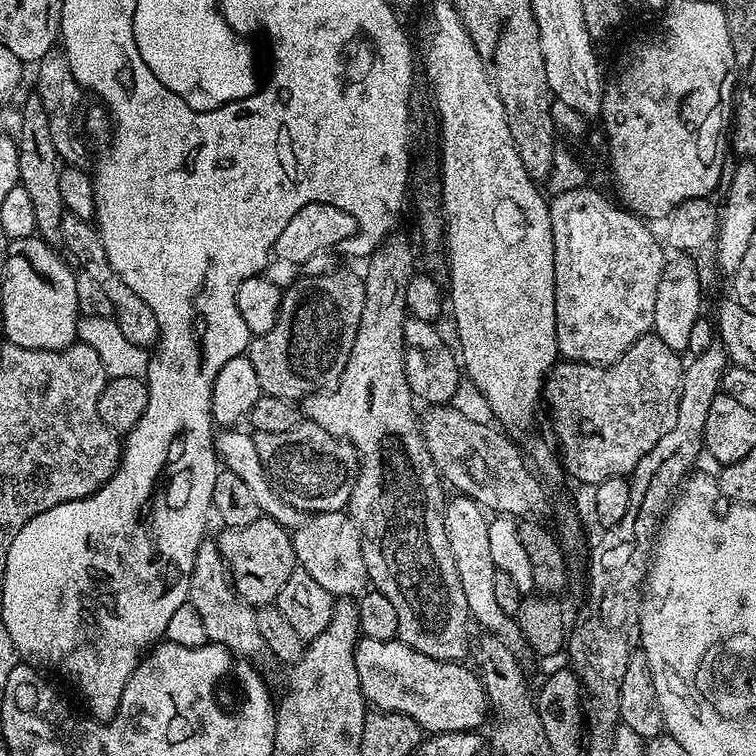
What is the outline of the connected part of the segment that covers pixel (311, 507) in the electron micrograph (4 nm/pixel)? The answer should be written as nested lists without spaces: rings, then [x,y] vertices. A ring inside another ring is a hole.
[[[301,422],[294,430],[282,434],[256,432],[254,439],[258,458],[262,462],[264,473],[268,475],[272,489],[290,506],[305,514],[338,512],[347,509],[348,499],[354,490],[354,482],[360,473],[360,459],[352,444],[331,436],[329,432],[322,430],[322,426],[307,422]]]

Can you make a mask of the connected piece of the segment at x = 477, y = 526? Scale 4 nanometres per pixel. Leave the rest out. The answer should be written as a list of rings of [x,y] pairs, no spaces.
[[[453,495],[445,503],[444,521],[446,522],[446,539],[450,541],[450,554],[454,554],[454,567],[458,569],[458,578],[462,581],[462,594],[466,594],[466,606],[469,617],[484,627],[485,633],[497,636],[512,653],[525,651],[524,636],[516,624],[516,617],[506,614],[494,598],[494,576],[496,567],[494,558],[490,558],[489,517],[485,509],[468,496]]]

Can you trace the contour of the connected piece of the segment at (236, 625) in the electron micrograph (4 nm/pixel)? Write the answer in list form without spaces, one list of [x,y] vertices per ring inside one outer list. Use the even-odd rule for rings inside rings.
[[[206,538],[200,543],[200,549],[194,558],[194,574],[190,574],[188,603],[194,606],[194,610],[198,610],[199,616],[202,617],[202,626],[206,626],[206,634],[211,643],[229,648],[241,658],[265,655],[262,634],[258,634],[256,608],[247,604],[232,589],[232,577],[228,574],[228,567],[215,539]]]

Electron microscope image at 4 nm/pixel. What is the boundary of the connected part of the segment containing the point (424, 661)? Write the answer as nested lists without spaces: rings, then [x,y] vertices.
[[[361,638],[356,642],[354,654],[354,666],[358,670],[358,682],[365,701],[373,709],[414,718],[414,722],[418,722],[421,730],[428,734],[480,730],[484,719],[489,719],[488,695],[480,685],[479,675],[466,665],[418,654],[418,650],[406,646],[398,638]]]

